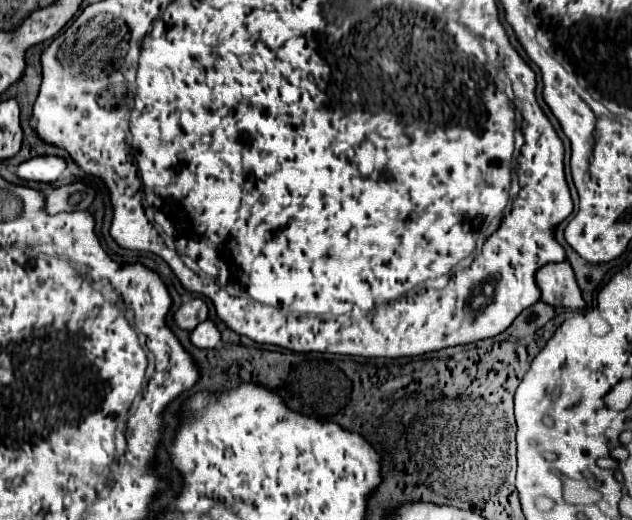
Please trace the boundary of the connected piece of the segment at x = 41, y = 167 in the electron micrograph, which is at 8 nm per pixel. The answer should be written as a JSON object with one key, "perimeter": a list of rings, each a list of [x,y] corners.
{"perimeter":[[[33,157],[17,167],[17,177],[23,181],[53,183],[65,171],[65,161],[59,157]]]}

